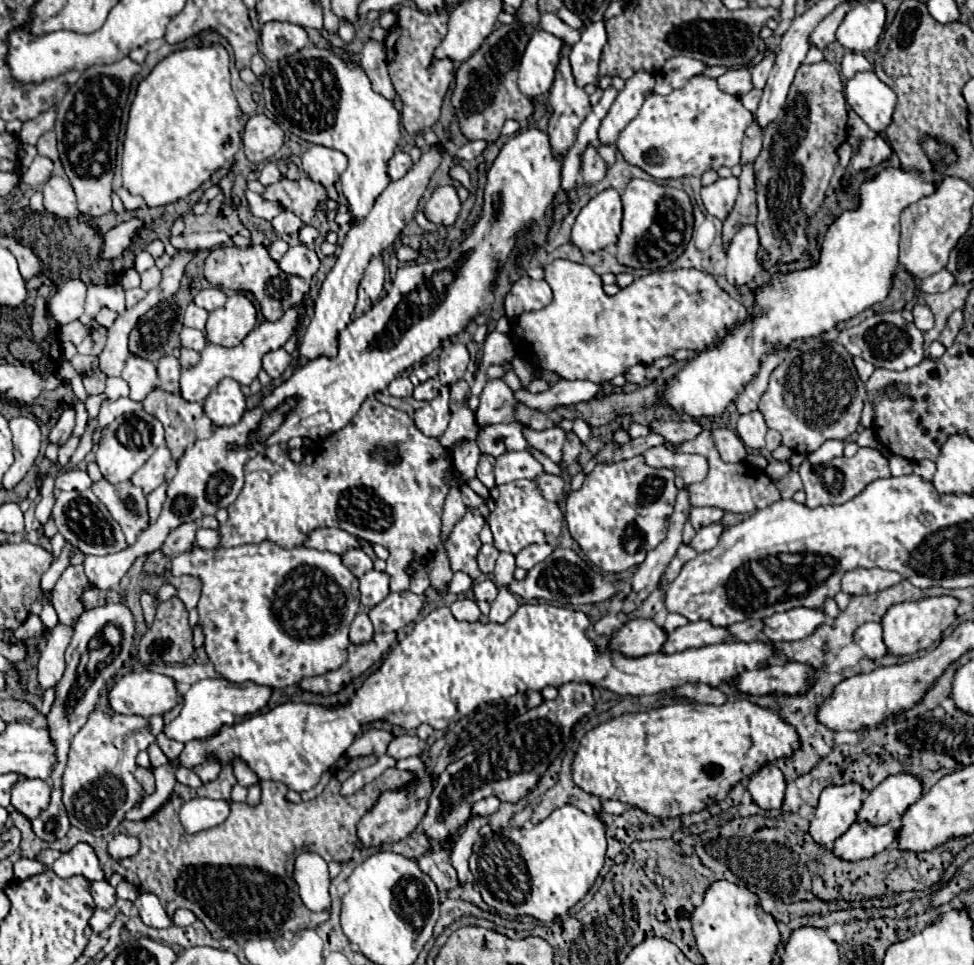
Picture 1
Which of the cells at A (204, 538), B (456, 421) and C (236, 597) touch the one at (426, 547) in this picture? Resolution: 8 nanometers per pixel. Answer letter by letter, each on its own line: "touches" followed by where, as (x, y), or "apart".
A: touches (219, 537)
B: touches (442, 445)
C: touches (261, 541)

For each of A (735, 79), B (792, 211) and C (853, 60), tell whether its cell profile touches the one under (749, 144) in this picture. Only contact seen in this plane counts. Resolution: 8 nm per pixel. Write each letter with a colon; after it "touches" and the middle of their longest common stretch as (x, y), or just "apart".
A: apart
B: touches (761, 147)
C: apart

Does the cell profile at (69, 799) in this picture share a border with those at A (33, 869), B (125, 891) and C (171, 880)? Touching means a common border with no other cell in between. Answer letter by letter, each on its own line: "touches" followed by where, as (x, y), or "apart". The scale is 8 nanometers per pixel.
A: apart
B: apart
C: touches (88, 832)

